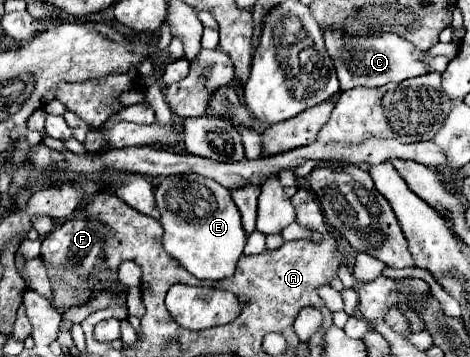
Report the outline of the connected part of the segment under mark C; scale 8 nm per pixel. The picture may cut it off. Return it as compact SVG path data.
M325 31L325 47L335 63L337 77L341 83L341 91L367 85L381 87L385 83L401 83L411 77L419 77L425 73L443 73L447 69L447 57L429 57L425 51L419 51L415 45L407 43L395 33L367 35L367 37L351 37L341 31Z

